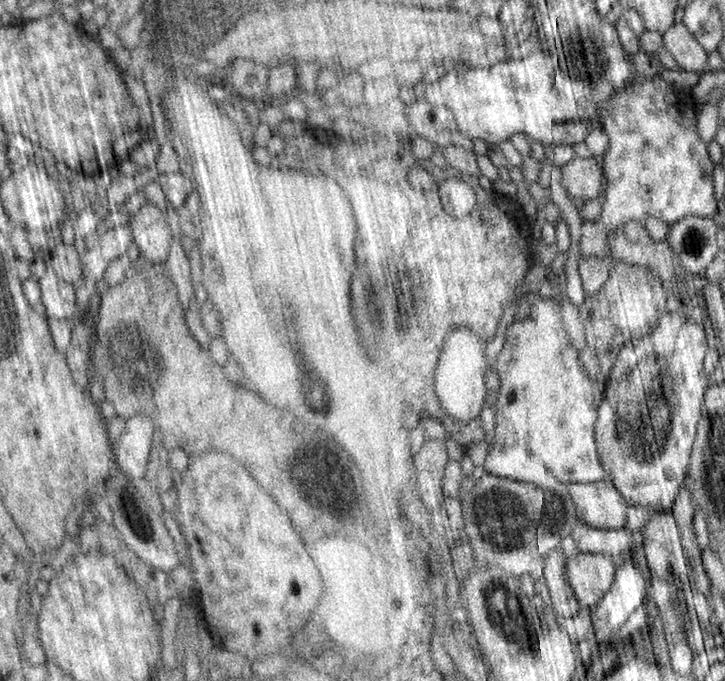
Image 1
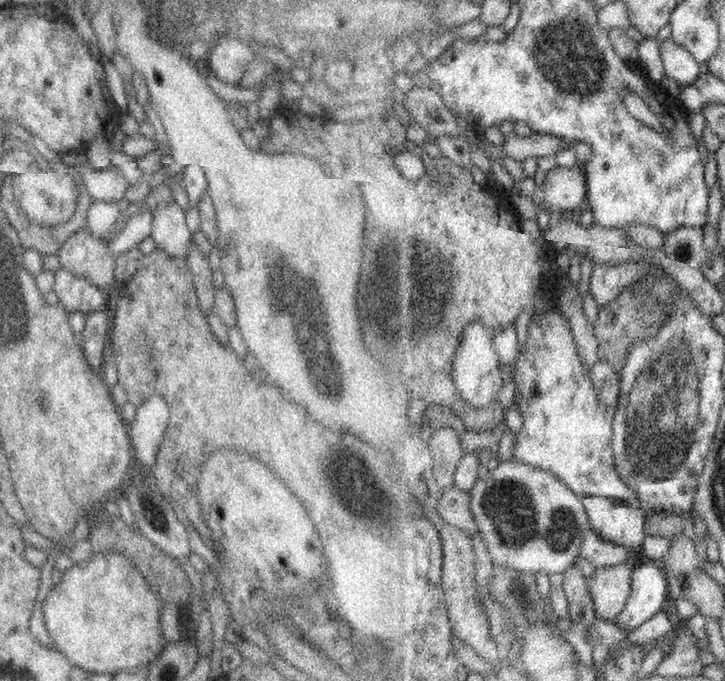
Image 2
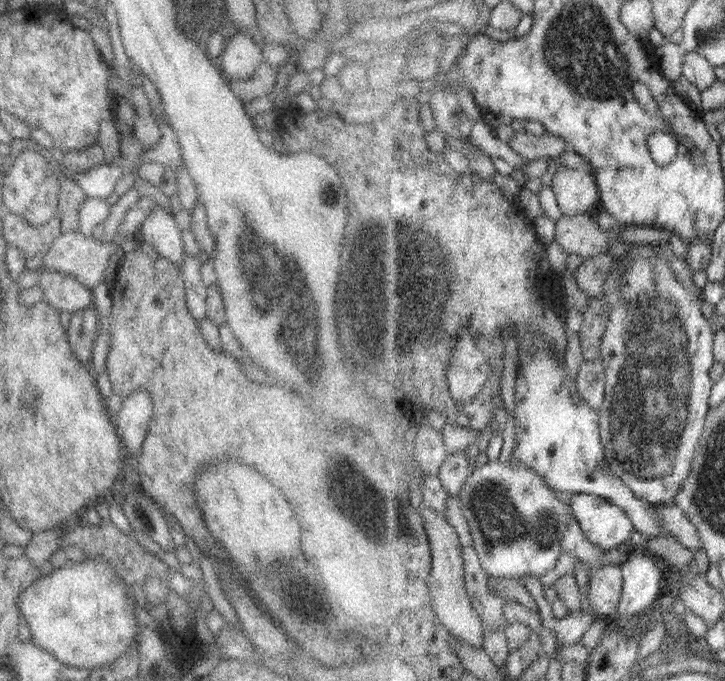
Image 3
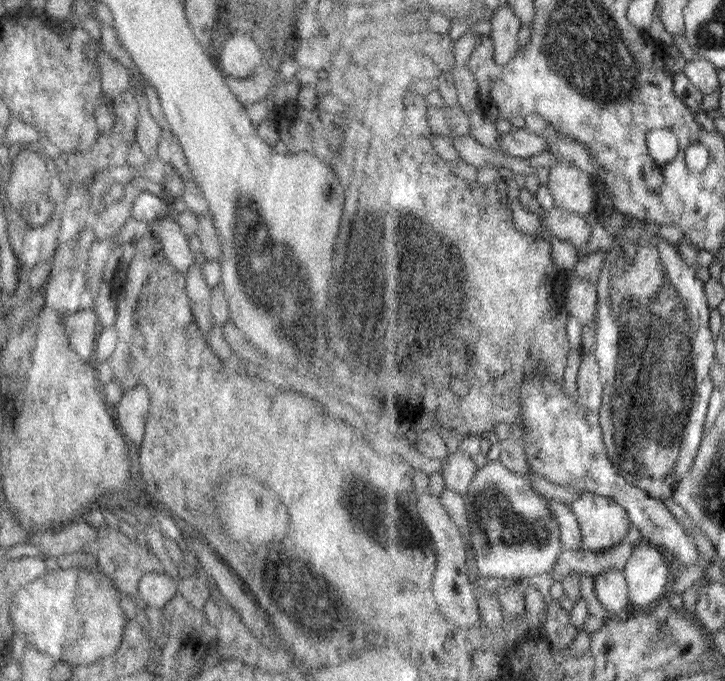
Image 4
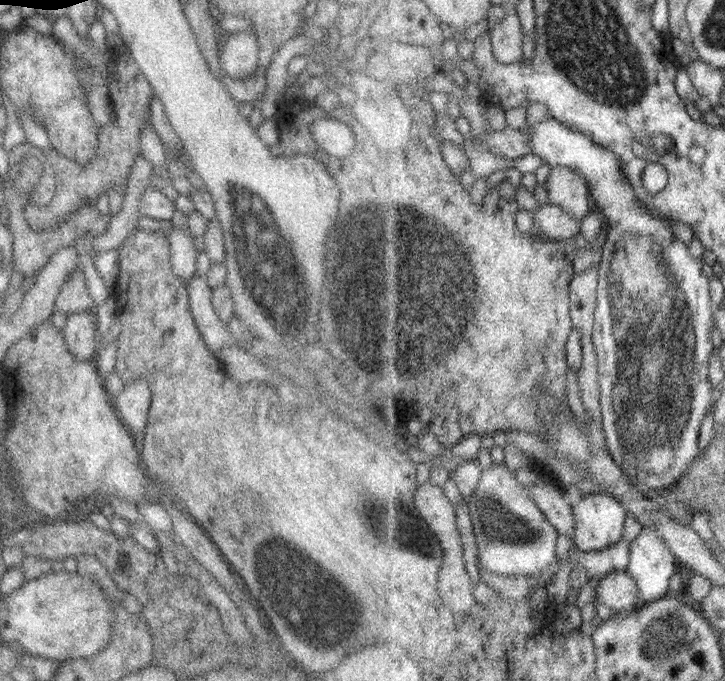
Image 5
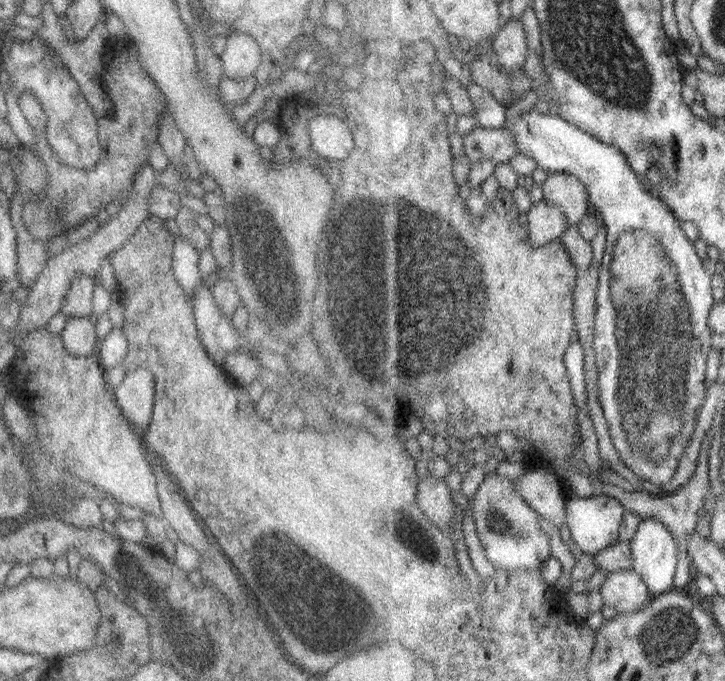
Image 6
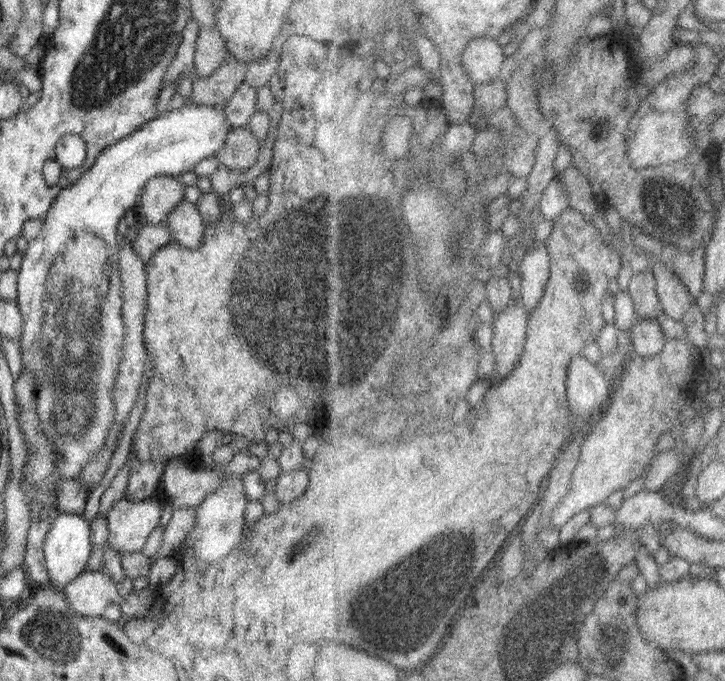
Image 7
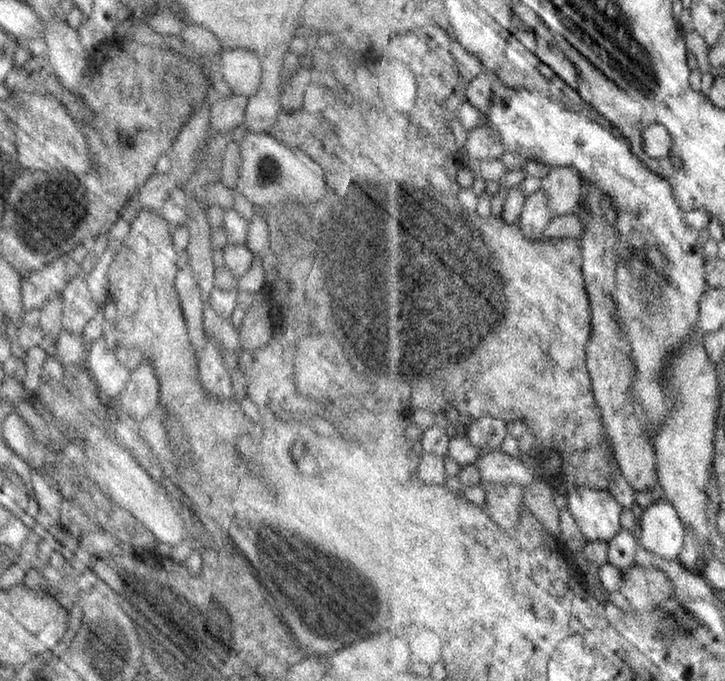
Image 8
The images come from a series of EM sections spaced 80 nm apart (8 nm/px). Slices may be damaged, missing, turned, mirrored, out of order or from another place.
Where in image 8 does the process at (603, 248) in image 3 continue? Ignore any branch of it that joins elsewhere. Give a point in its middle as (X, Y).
(538, 216)

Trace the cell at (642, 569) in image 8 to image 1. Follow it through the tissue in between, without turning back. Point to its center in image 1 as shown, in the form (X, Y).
(592, 576)

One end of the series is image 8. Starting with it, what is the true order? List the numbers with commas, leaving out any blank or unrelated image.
8, 7, 6, 5, 4, 3, 2, 1

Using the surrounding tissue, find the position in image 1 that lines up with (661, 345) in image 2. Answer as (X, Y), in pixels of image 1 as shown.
(647, 332)

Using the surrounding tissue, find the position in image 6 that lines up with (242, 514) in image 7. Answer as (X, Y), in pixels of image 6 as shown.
(482, 514)

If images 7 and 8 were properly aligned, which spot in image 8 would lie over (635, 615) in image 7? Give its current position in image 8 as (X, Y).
(86, 625)

